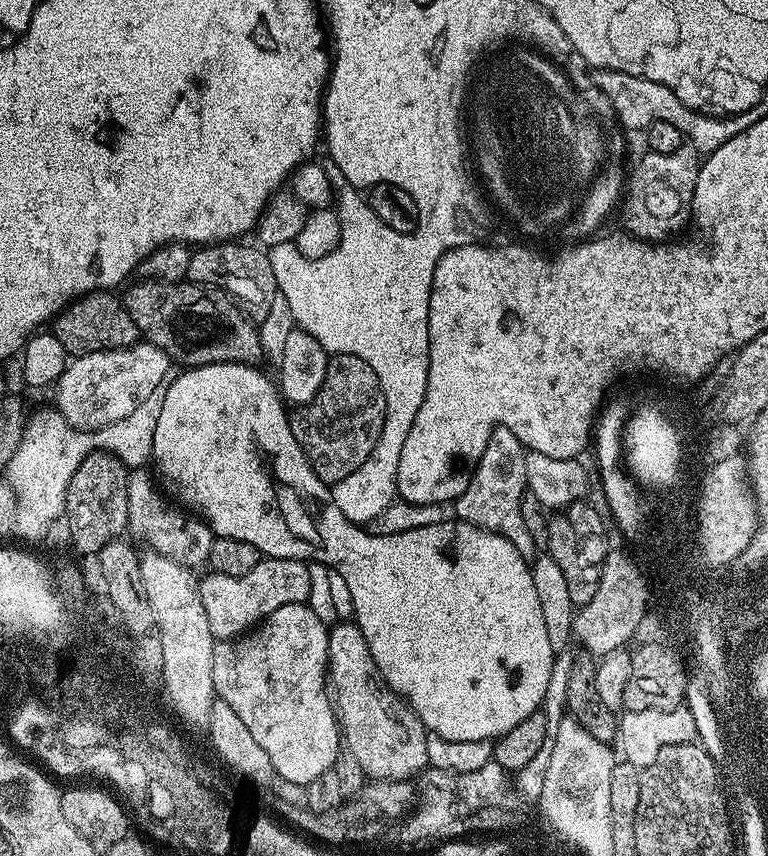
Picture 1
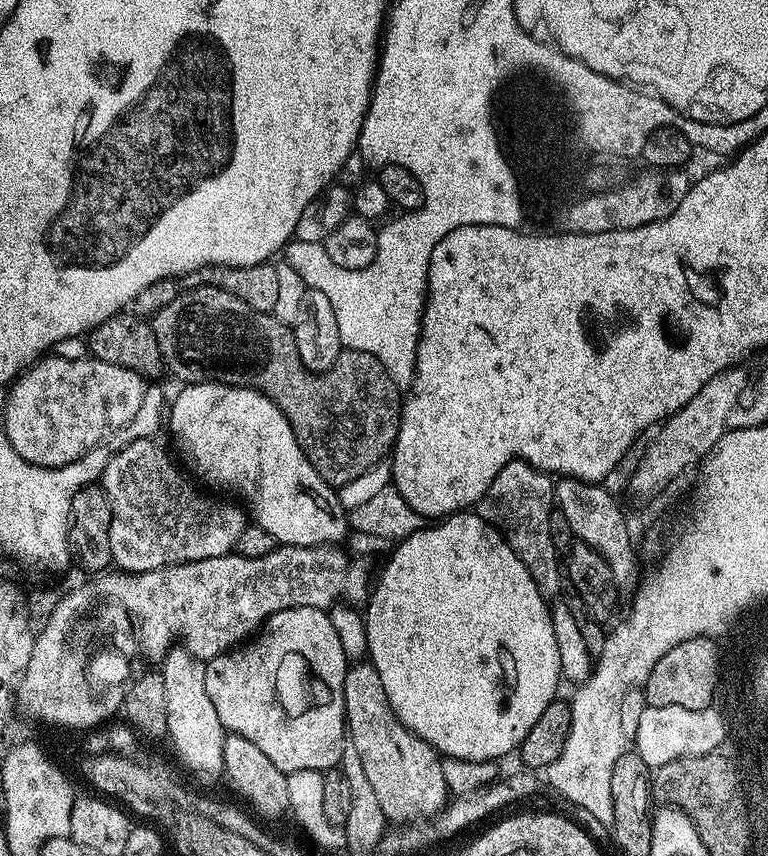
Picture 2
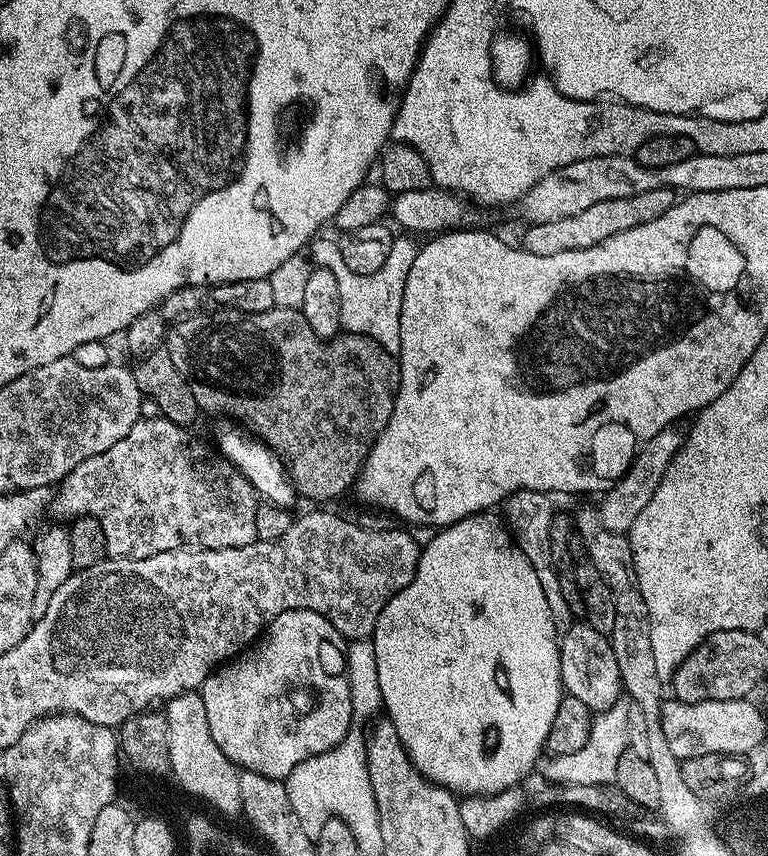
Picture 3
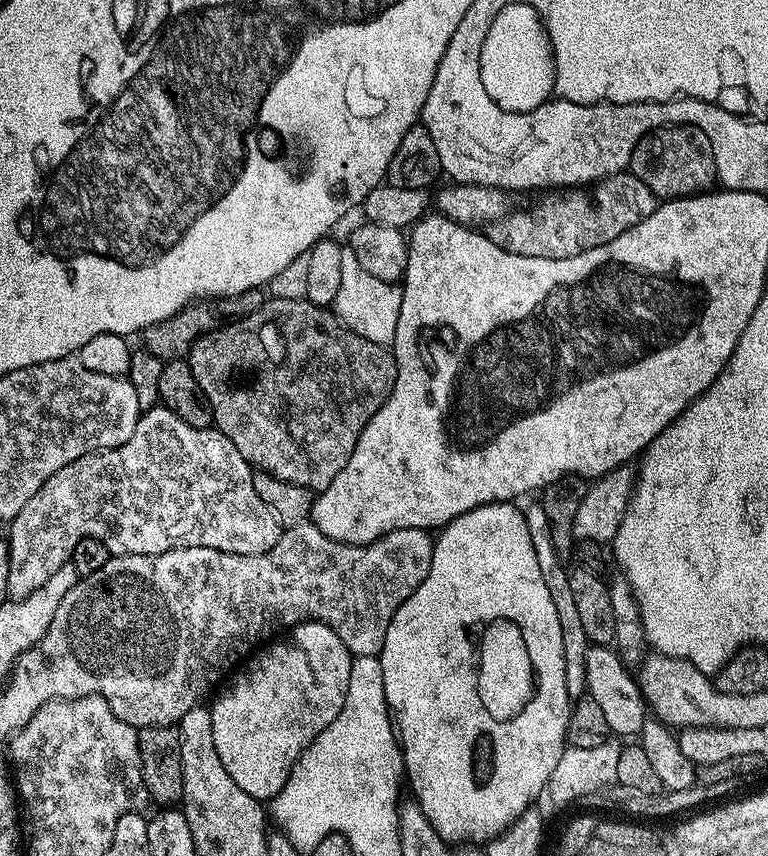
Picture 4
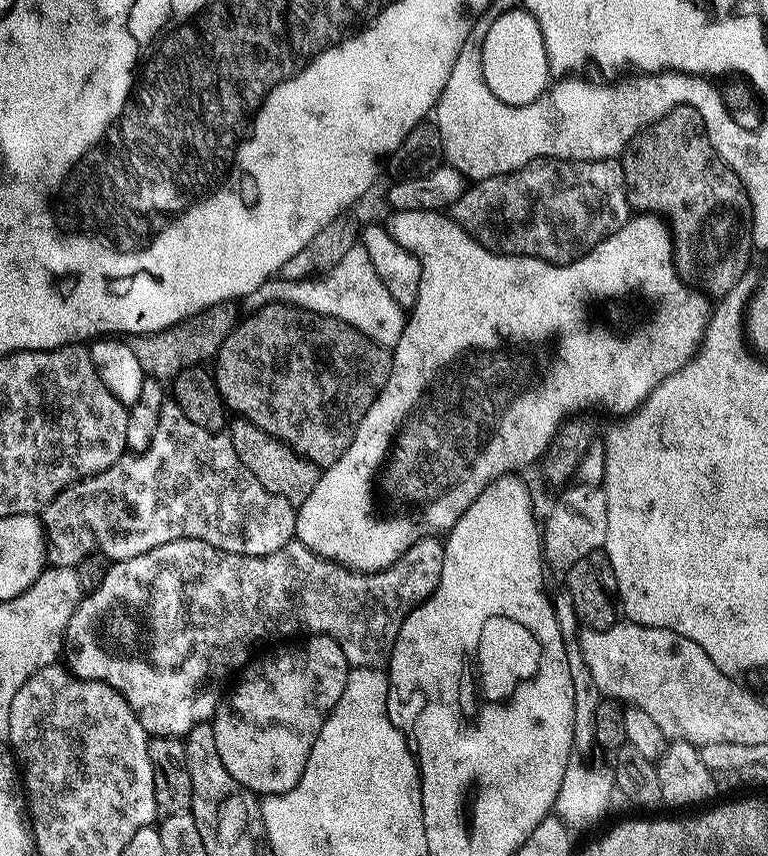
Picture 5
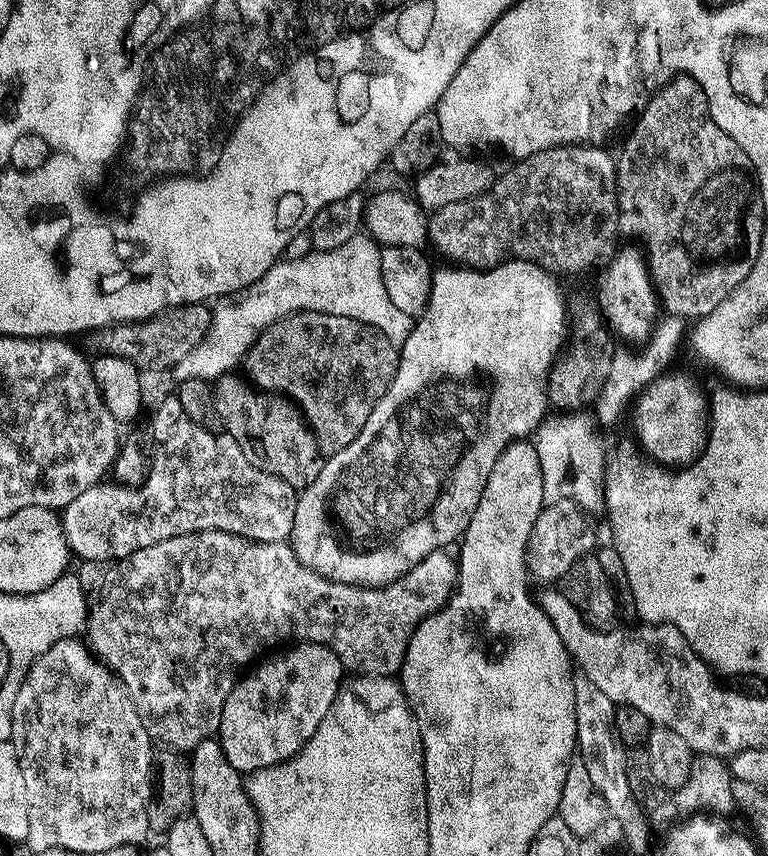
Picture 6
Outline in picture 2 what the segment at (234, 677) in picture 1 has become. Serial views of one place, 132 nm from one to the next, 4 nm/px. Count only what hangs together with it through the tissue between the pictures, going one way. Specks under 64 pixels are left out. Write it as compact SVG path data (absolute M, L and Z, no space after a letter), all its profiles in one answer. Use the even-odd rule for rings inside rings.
M310 606L291 608L276 612L264 621L247 642L205 663L206 694L210 694L222 726L229 733L250 738L278 770L286 774L298 770L327 773L339 765L343 756L344 683L349 667L348 655L342 650L342 642L338 642L327 611Z

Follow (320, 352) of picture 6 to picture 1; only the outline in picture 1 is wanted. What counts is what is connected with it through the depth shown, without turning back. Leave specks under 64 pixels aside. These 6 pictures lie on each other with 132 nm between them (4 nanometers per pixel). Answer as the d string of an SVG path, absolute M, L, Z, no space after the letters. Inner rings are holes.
M141 279L128 293L123 293L124 309L134 318L143 339L149 344L158 346L168 355L169 361L175 362L185 369L201 368L207 364L250 364L259 365L265 355L260 344L260 329L251 324L240 313L241 305L233 297L220 288L206 284L194 284ZM354 354L333 355L328 361L326 378L309 404L291 413L292 433L306 454L314 474L326 485L334 485L354 474L374 450L386 418L386 398L378 374Z

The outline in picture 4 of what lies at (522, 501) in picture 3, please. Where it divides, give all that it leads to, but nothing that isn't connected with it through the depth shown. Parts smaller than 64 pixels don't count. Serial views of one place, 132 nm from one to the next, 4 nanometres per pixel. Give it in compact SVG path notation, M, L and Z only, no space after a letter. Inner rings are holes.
M534 502L529 508L523 509L526 518L526 530L530 530L530 542L534 542L534 554L538 554L538 566L542 566L542 574L546 578L546 586L555 594L554 606L558 609L558 622L562 626L562 654L566 658L566 690L569 697L579 698L588 690L586 682L586 654L590 641L586 638L586 630L582 630L582 622L574 603L574 594L570 594L569 569L565 561L560 560L550 536L549 519L540 502Z

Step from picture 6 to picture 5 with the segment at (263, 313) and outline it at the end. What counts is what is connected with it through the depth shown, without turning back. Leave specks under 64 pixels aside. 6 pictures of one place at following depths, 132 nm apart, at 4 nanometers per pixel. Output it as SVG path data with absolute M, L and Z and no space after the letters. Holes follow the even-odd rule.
M363 246L346 250L342 262L319 278L321 280L309 278L296 282L273 278L252 292L251 303L256 306L273 302L294 304L298 308L333 316L354 326L354 330L366 334L366 338L378 342L383 348L395 348L398 338L402 338L406 312L398 306L398 302L394 302L394 298L390 298L390 290L382 286L382 278L378 278L370 262L370 254L366 254Z

